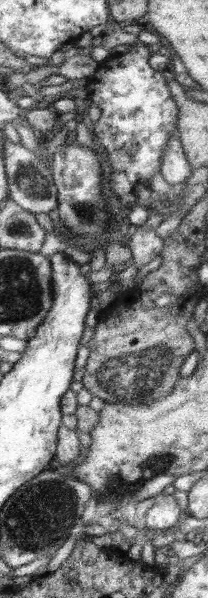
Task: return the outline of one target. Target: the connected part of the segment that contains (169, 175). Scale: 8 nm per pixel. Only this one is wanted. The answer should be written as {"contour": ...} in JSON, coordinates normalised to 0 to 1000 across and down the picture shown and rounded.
{"contour":[[[832,219],[832,229],[813,232],[784,263],[774,263],[774,293],[822,309],[861,309],[909,299],[918,274],[889,261],[875,239],[851,219]]]}

